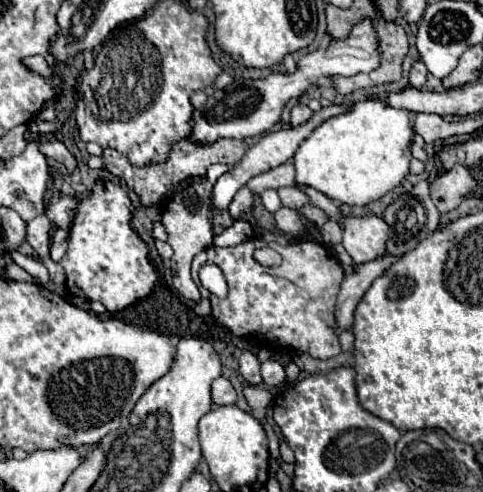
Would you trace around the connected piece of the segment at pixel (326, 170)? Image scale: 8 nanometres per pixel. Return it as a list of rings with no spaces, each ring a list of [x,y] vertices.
[[[361,99],[355,103],[355,107],[349,113],[343,113],[341,117],[331,117],[329,121],[323,121],[311,137],[307,137],[299,149],[293,155],[297,183],[309,185],[329,199],[341,203],[341,205],[367,205],[371,201],[381,199],[387,191],[397,187],[401,179],[409,173],[409,161],[411,161],[411,147],[409,141],[413,137],[413,131],[409,129],[409,117],[411,113],[405,109],[393,109],[387,107],[381,99]]]

